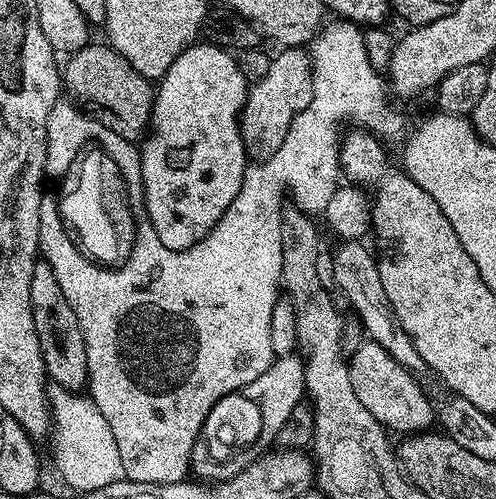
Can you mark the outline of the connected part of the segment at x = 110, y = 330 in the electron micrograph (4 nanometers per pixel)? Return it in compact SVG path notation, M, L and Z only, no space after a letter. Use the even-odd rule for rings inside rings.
M345 21L338 22L339 25L326 24L321 32L313 38L308 46L309 58L313 61L313 71L317 78L313 82L313 98L311 103L301 113L297 113L287 131L287 139L275 155L253 163L245 170L245 178L241 184L241 193L231 203L223 215L223 219L199 242L192 245L190 249L172 249L163 247L159 235L155 235L155 227L148 219L137 221L137 242L133 245L131 255L125 264L116 267L106 267L96 261L90 260L83 252L80 244L75 240L70 226L59 215L59 210L50 203L46 197L41 198L41 247L40 254L44 260L49 262L55 271L55 279L59 279L59 287L63 287L63 295L67 303L71 303L71 311L75 311L75 319L79 319L79 327L83 331L83 343L87 343L87 367L89 368L89 379L87 382L87 393L97 405L107 423L111 426L112 434L119 445L119 454L123 459L123 471L126 478L139 483L175 483L184 481L190 476L189 460L193 457L193 448L198 448L199 438L202 436L205 422L209 419L209 414L213 412L215 406L222 404L228 393L236 394L244 385L250 385L275 359L273 348L271 347L271 315L275 311L279 294L282 292L282 271L283 271L283 231L281 230L281 219L285 201L285 192L290 189L296 204L302 213L310 215L324 214L325 209L331 202L331 197L335 195L342 180L341 172L341 143L343 140L343 128L340 121L353 120L352 124L357 127L364 127L370 133L382 138L397 137L405 129L405 117L389 102L391 98L390 90L387 88L387 81L382 74L371 67L371 61L367 59L367 49L363 47L363 32L358 26Z

